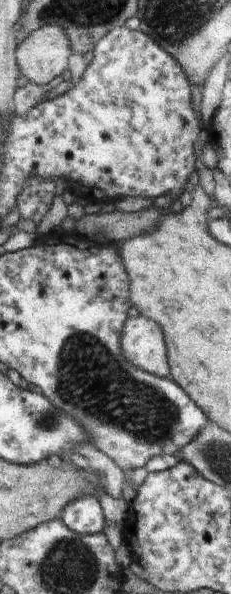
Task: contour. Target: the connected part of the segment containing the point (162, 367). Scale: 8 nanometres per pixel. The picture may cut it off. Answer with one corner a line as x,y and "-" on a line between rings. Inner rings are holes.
141,315
129,317
122,330
121,348
125,358
137,368
158,377
169,378
165,338
155,322

